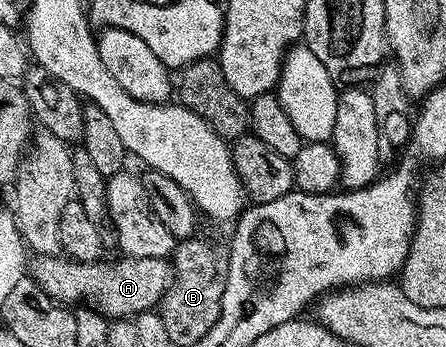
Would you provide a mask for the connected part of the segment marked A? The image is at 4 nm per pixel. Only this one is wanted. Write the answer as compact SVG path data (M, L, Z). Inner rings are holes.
M34 255L27 264L27 276L38 284L52 300L66 306L84 304L105 315L106 319L128 319L160 305L173 281L173 266L167 258L120 257L119 262L107 260L83 263L64 255Z

